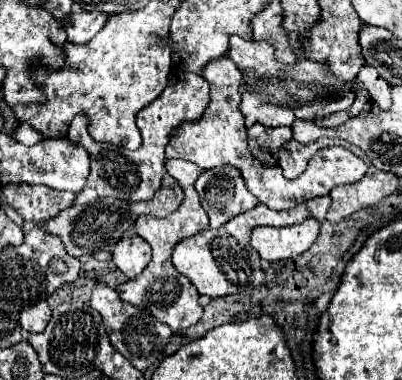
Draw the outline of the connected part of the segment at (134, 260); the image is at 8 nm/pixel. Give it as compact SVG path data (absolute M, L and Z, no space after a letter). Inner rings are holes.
M139 235L123 237L113 249L113 263L129 277L135 279L151 261L151 247Z

